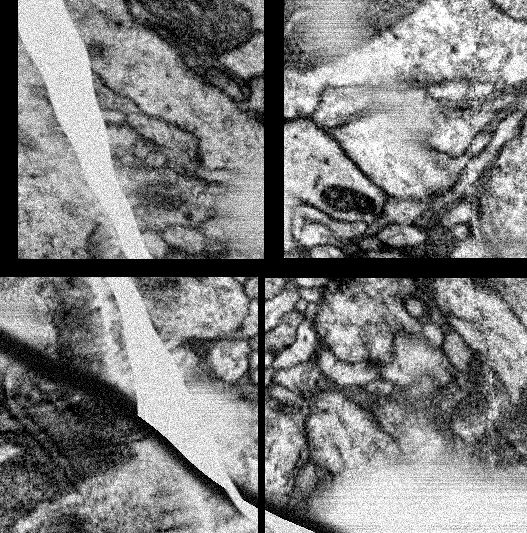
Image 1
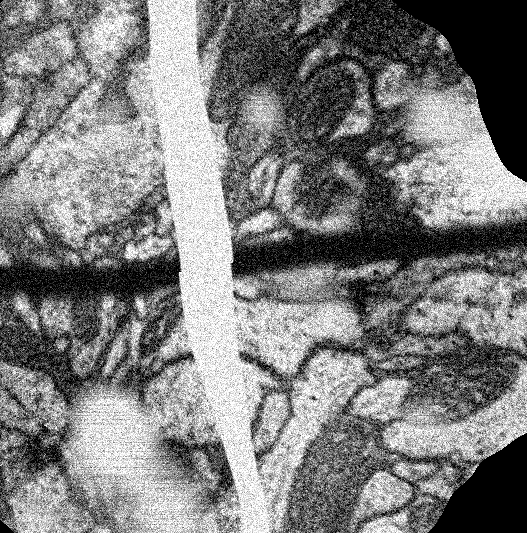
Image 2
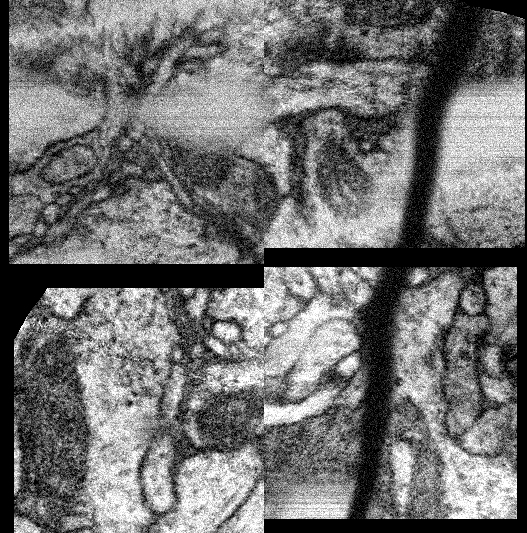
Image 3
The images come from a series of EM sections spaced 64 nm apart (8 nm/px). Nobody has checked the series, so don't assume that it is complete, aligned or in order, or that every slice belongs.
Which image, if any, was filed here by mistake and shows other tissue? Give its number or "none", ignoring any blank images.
none

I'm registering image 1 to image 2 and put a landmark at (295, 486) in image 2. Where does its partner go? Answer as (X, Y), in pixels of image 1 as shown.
(376, 32)

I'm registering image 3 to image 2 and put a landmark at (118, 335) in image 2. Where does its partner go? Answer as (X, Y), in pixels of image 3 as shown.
(298, 182)

